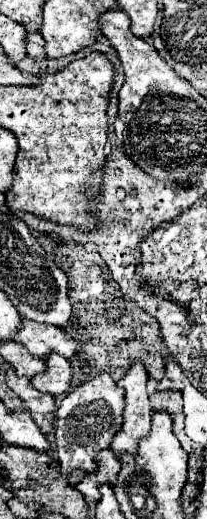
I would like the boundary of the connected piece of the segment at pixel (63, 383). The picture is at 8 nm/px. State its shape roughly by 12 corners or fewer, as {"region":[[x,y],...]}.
{"region":[[48,355],[48,369],[32,377],[44,393],[62,395],[72,381],[66,357]]}

